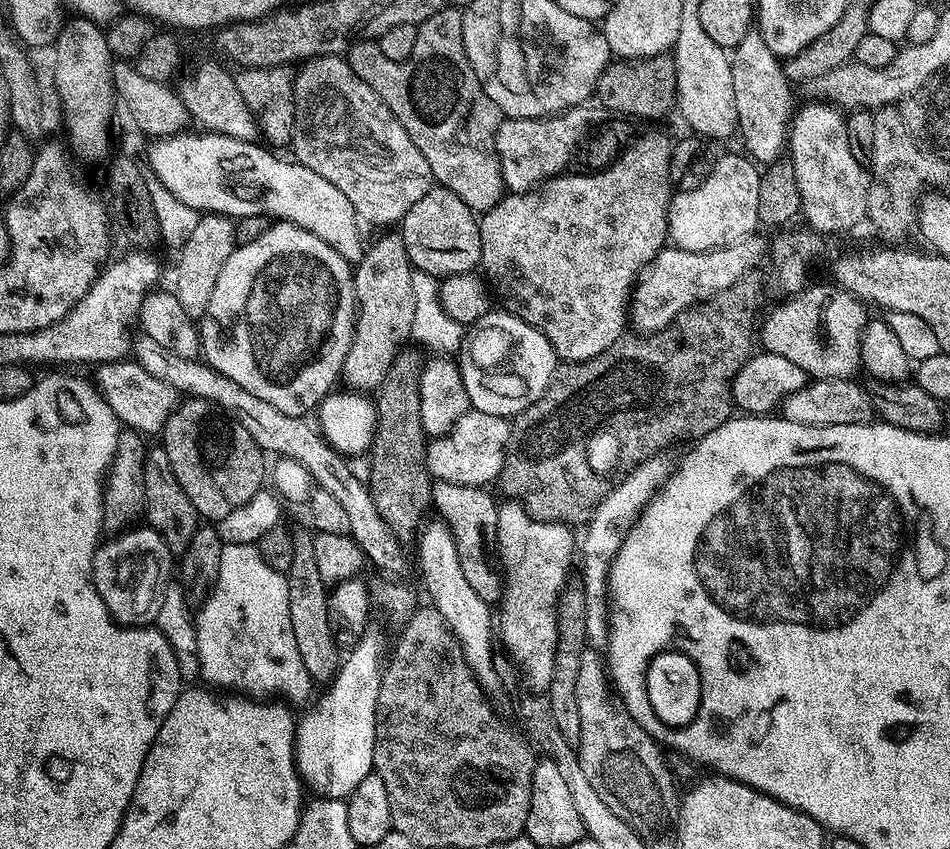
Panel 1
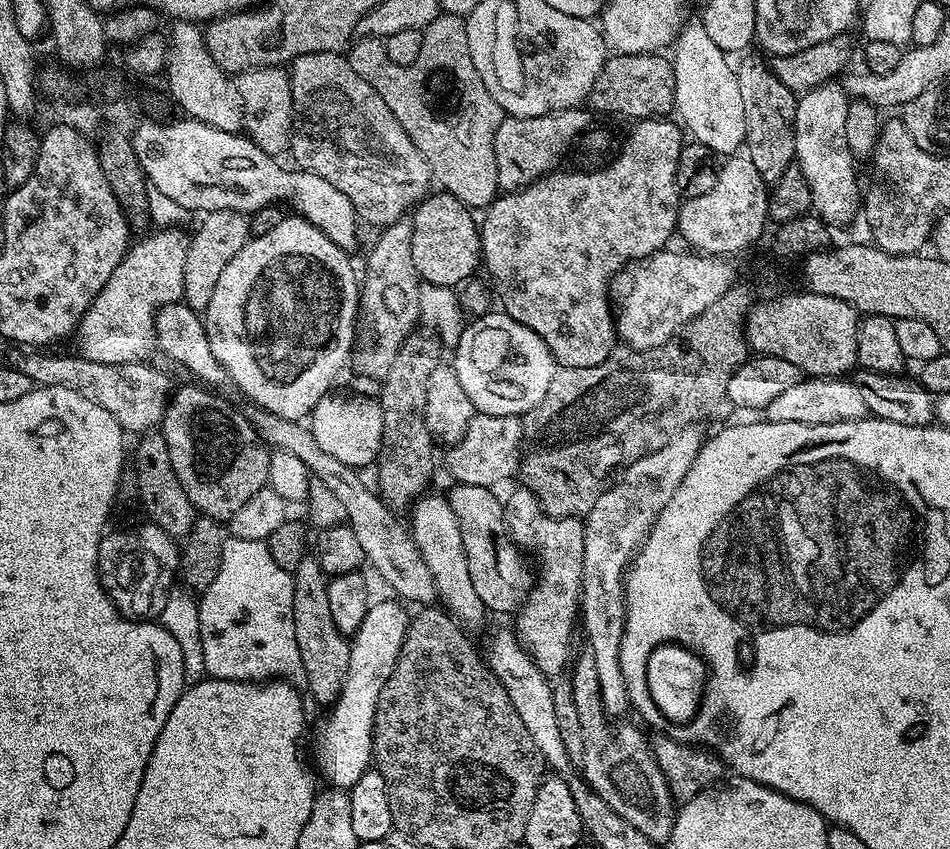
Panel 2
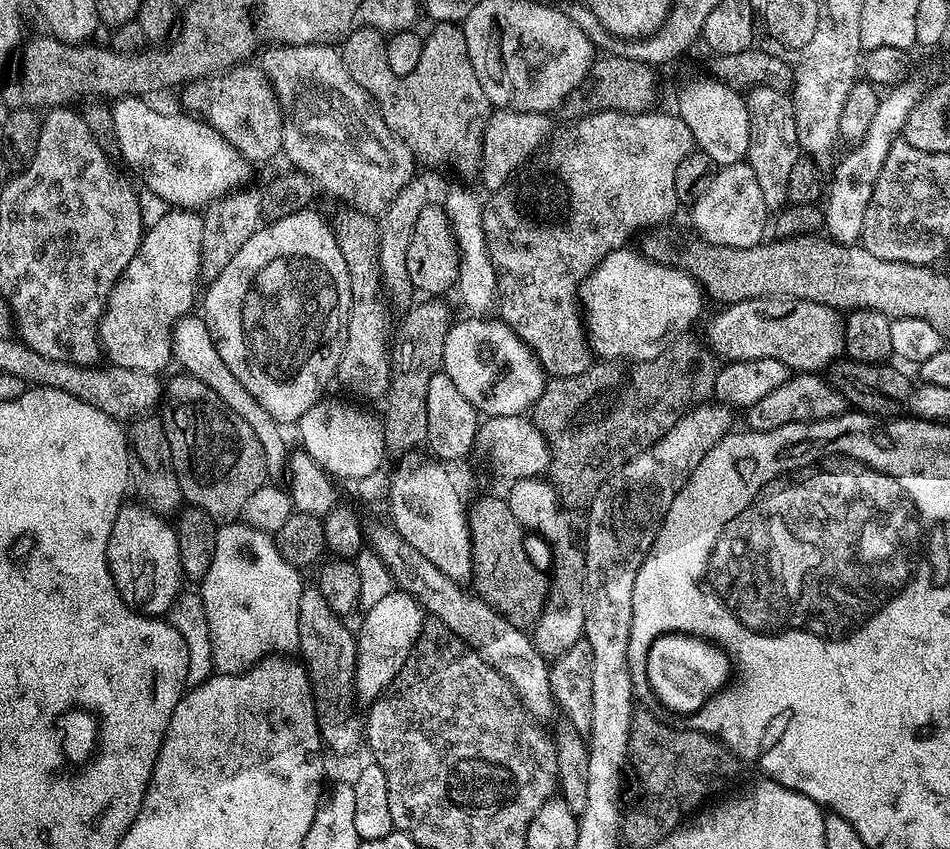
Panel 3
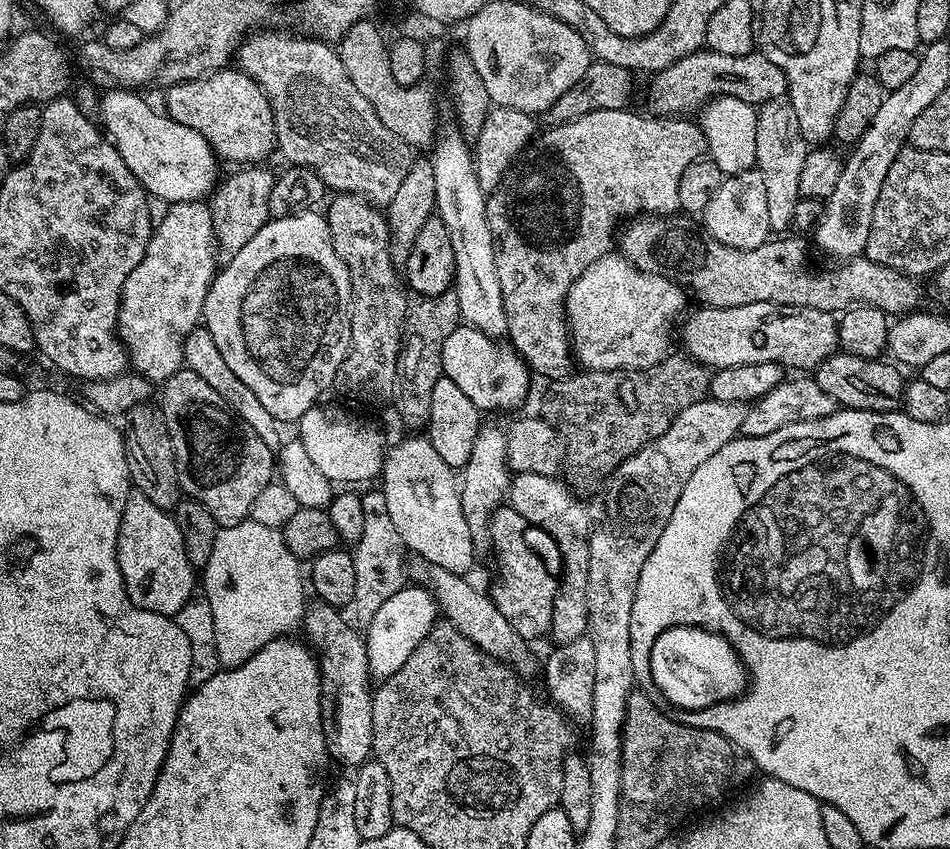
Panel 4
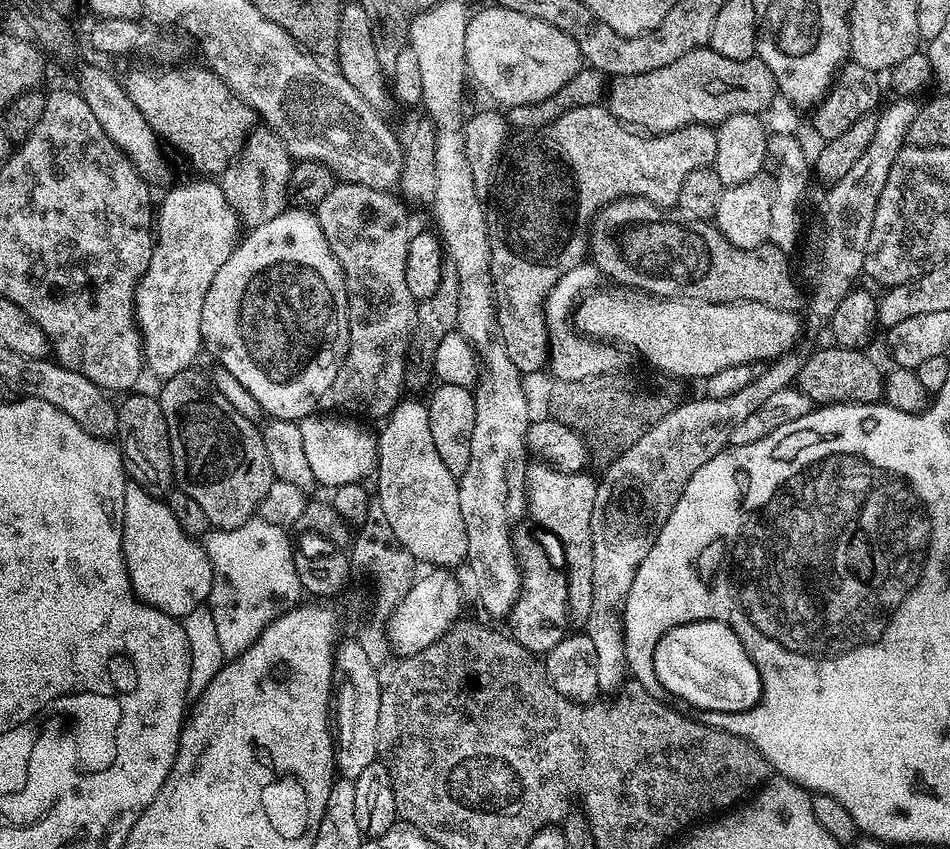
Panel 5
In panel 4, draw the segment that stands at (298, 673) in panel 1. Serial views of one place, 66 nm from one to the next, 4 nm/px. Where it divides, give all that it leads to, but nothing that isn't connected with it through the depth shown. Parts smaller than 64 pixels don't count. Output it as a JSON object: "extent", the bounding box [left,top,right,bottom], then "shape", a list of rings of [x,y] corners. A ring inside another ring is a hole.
{"extent":[202,518,306,669],"shape":[[[250,518],[229,528],[221,527],[214,538],[210,562],[202,570],[202,596],[210,602],[210,614],[214,614],[214,646],[218,646],[221,669],[237,668],[270,642],[295,633],[292,631],[301,627],[304,618],[304,588],[306,592],[301,561],[290,554],[281,529],[262,526],[262,522]]]}

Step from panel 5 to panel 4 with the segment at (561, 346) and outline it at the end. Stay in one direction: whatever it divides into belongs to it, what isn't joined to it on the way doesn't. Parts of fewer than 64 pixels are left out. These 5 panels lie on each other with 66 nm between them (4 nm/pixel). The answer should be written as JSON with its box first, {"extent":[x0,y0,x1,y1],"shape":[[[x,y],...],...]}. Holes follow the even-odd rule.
{"extent":[566,254,686,372],"shape":[[[609,254],[594,262],[572,284],[568,292],[566,319],[570,325],[570,340],[575,355],[585,369],[609,372],[610,370],[643,370],[660,363],[669,355],[668,334],[676,315],[684,308],[686,292],[673,277],[667,274],[644,272],[629,264],[620,254]],[[616,255],[616,256],[615,256]],[[624,303],[625,308],[612,308],[612,304]]]}

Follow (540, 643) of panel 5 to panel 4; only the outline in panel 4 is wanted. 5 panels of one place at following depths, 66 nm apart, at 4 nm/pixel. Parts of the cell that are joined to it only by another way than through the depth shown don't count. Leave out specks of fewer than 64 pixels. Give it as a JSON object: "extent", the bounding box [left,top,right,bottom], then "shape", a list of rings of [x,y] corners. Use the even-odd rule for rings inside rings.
{"extent":[488,506,558,642],"shape":[[[510,506],[497,508],[492,519],[488,521],[490,549],[492,548],[493,554],[496,555],[496,564],[500,567],[500,577],[490,589],[490,595],[503,617],[510,622],[510,626],[524,641],[533,642],[539,636],[549,635],[558,580],[555,575],[552,577],[552,572],[544,565],[543,558],[532,553],[524,531],[526,525],[522,514],[518,514],[518,510]]]}

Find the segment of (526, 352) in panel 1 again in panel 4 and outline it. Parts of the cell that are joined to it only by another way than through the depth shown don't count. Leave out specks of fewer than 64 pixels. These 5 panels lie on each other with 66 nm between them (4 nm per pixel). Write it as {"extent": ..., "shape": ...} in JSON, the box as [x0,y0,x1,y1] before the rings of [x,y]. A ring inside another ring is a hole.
{"extent":[442,326,530,412],"shape":[[[458,326],[442,346],[444,375],[466,393],[466,398],[470,398],[470,402],[474,402],[476,408],[481,410],[489,408],[492,412],[498,411],[499,408],[512,408],[519,400],[526,399],[528,376],[530,377],[528,365],[518,363],[516,349],[511,343],[497,342],[497,339],[477,328]]]}

